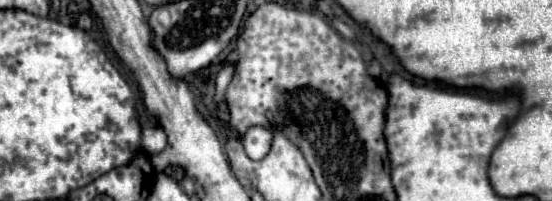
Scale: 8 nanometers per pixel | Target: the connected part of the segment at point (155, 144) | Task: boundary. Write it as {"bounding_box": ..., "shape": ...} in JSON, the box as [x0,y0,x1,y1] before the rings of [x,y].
{"bounding_box":[143,131,165,155],"shape":[[[145,131],[143,133],[143,147],[149,155],[157,155],[165,147],[165,133],[163,131]]]}

